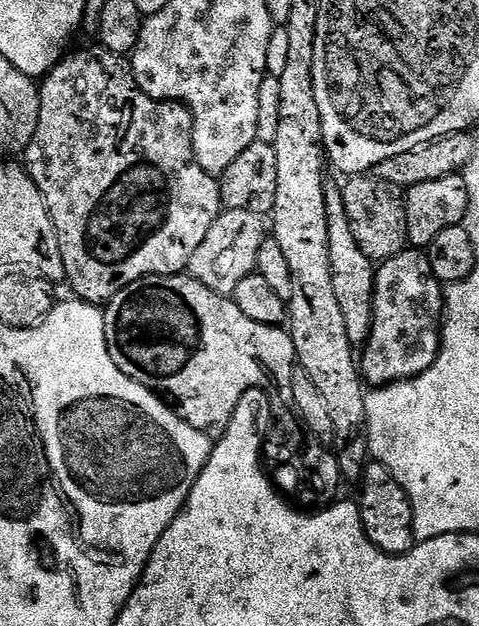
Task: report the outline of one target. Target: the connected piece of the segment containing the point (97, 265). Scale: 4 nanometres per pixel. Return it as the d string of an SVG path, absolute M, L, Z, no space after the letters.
M96 48L82 50L79 54L71 53L41 79L38 95L40 96L40 116L36 124L36 132L25 148L24 168L30 179L40 188L46 201L48 212L52 216L52 224L56 228L56 236L60 244L60 252L66 269L65 281L75 290L77 297L83 302L105 304L116 296L128 284L141 278L150 278L154 274L180 274L189 267L192 256L200 244L204 244L204 236L208 236L208 228L216 224L216 220L224 209L222 204L222 188L215 175L204 172L194 155L194 117L183 102L160 102L148 96L139 88L134 79L134 69L125 57Z

